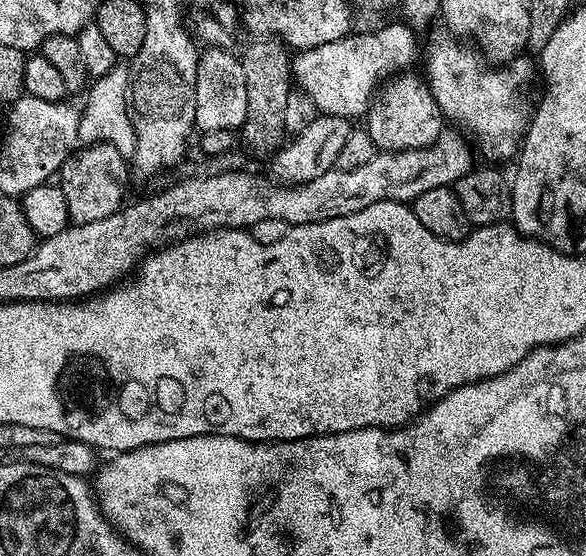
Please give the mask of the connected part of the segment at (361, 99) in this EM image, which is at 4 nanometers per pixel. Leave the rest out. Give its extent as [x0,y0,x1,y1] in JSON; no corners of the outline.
[292,24,416,119]

